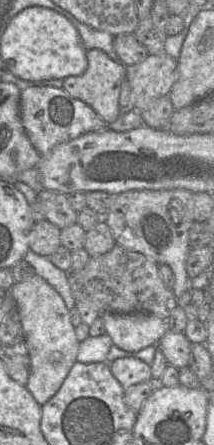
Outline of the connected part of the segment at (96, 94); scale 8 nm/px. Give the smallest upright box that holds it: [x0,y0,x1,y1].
[63,49,126,124]

